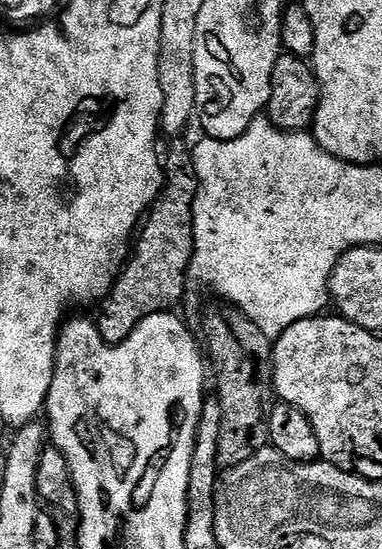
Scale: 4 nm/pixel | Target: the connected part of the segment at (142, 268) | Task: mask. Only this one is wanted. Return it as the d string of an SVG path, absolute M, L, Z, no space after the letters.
M177 146L164 159L165 184L153 201L135 245L109 295L100 303L101 315L96 315L97 331L110 346L128 342L144 324L145 318L161 314L181 302L185 286L190 285L189 266L195 248L195 198L197 176L193 155Z

